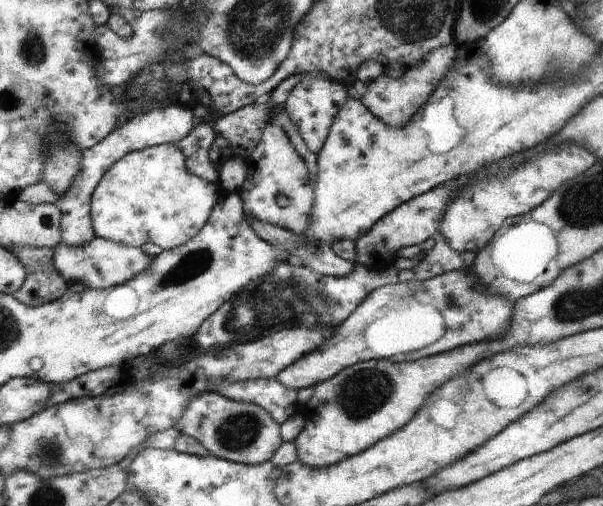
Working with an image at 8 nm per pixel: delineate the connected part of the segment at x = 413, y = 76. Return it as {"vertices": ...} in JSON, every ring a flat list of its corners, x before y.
{"vertices":[[453,41,427,53,420,63,407,68,404,75,398,79,388,77,384,73,368,84,357,79,348,87,348,95,350,98,360,100,364,107,367,107,385,124,395,128,402,128,404,123,412,120,427,104,431,93,439,86,441,79,455,66,456,58,457,45]]}

